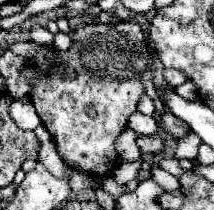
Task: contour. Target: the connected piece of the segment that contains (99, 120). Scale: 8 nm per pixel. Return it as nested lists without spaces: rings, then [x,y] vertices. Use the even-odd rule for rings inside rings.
[[[136,22],[88,24],[71,31],[70,35],[70,50],[58,51],[53,47],[56,57],[53,68],[41,52],[32,60],[32,64],[38,66],[37,73],[41,78],[34,84],[30,98],[42,124],[52,134],[64,164],[80,172],[104,176],[118,164],[114,142],[126,128],[128,116],[136,112],[140,94],[144,94],[138,74],[140,70],[154,68],[154,60],[144,42],[144,32]],[[70,66],[78,72],[78,78],[74,80],[60,76],[62,69]],[[88,106],[94,106],[98,112],[94,120],[86,114]]]

